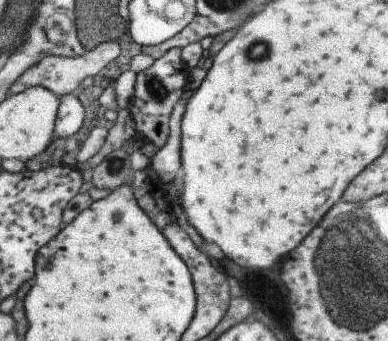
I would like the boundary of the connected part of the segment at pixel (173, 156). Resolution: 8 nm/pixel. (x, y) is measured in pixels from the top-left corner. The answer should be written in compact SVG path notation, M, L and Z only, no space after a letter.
M182 100L173 110L171 117L171 133L169 140L157 152L157 155L152 159L153 167L161 175L162 180L167 184L173 183L178 176L178 172L183 169L181 157L181 142L182 140L182 119L187 107L187 102Z

